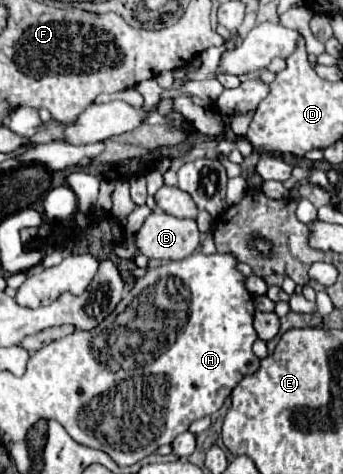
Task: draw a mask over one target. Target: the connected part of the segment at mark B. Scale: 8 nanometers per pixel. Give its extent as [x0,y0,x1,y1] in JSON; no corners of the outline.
[137,213,201,259]

